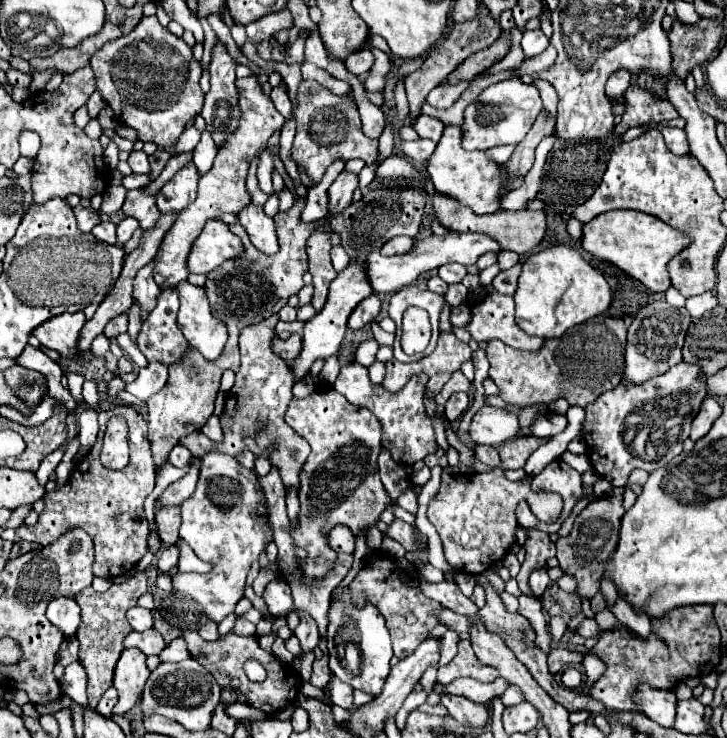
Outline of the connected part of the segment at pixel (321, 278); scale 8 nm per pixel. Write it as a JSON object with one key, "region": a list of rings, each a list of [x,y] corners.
{"region":[[[317,227],[313,231],[313,235],[307,241],[307,255],[309,255],[309,273],[313,275],[313,301],[311,305],[321,311],[325,301],[327,301],[327,293],[329,293],[329,285],[331,281],[337,277],[337,271],[333,269],[331,263],[331,241],[329,241],[329,231],[325,227]]]}

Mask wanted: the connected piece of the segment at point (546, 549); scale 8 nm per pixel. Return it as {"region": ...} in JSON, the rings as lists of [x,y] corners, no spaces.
{"region":[[[527,529],[527,541],[525,541],[525,561],[521,565],[521,571],[517,575],[517,583],[519,583],[519,589],[525,593],[525,595],[531,595],[529,587],[527,587],[527,579],[529,579],[529,573],[533,569],[539,569],[539,567],[545,567],[545,561],[549,557],[555,557],[555,543],[549,539],[547,533],[541,533],[539,529]]]}

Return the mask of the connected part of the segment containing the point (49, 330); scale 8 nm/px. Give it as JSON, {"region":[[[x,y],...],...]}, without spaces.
{"region":[[[61,313],[59,317],[51,317],[45,325],[39,325],[33,335],[49,349],[55,349],[61,357],[73,359],[77,357],[77,337],[85,323],[85,313]]]}

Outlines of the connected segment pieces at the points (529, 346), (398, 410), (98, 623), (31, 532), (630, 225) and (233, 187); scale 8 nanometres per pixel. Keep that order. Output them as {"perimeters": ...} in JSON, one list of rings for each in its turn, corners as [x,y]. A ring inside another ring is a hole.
{"perimeters":[[[[495,293],[495,297],[489,295],[483,301],[469,303],[469,309],[471,321],[463,329],[467,329],[477,343],[499,339],[523,351],[537,351],[543,345],[541,337],[529,337],[517,327],[513,297]]],[[[353,361],[341,369],[337,381],[333,383],[333,389],[337,389],[341,395],[345,395],[349,401],[353,401],[353,405],[361,405],[361,407],[369,409],[383,425],[383,447],[389,449],[389,453],[393,455],[393,459],[397,463],[413,465],[415,461],[421,461],[427,455],[437,451],[433,425],[423,407],[425,383],[427,383],[427,375],[421,373],[421,375],[411,377],[409,383],[403,389],[399,389],[397,393],[389,393],[381,383],[377,383],[377,385],[371,383],[367,367]]],[[[141,571],[131,575],[127,581],[113,585],[105,593],[97,593],[93,587],[89,587],[75,597],[77,605],[81,607],[81,625],[75,637],[79,641],[79,663],[85,667],[85,673],[87,673],[89,709],[95,709],[101,695],[111,687],[113,669],[123,651],[123,637],[131,633],[131,625],[127,623],[125,613],[127,609],[137,605],[137,599],[143,593],[147,593],[147,589],[149,589],[149,577],[147,577],[147,571]]],[[[115,405],[109,411],[101,411],[99,425],[99,437],[93,449],[81,461],[75,463],[67,483],[59,491],[45,493],[45,511],[39,517],[37,525],[35,527],[21,525],[17,529],[17,537],[39,545],[51,545],[67,529],[81,527],[91,535],[95,543],[93,575],[115,579],[119,575],[129,573],[147,553],[149,523],[145,519],[143,503],[155,487],[155,461],[151,457],[151,449],[145,433],[145,419],[133,407]],[[113,413],[121,413],[123,417],[127,417],[127,425],[129,425],[131,459],[129,465],[121,471],[109,471],[99,463],[106,424]]],[[[607,211],[595,217],[593,221],[583,225],[583,237],[581,237],[581,247],[599,257],[601,261],[613,263],[633,279],[641,281],[647,289],[651,291],[667,291],[671,281],[667,275],[667,263],[671,257],[675,257],[689,239],[683,233],[677,233],[677,229],[669,227],[667,223],[661,223],[661,219],[641,213],[641,211]]],[[[257,73],[243,79],[235,79],[235,85],[239,91],[239,109],[241,109],[239,127],[233,133],[229,133],[229,137],[219,145],[213,167],[207,173],[199,175],[197,199],[179,213],[177,221],[173,223],[173,227],[169,229],[169,233],[161,243],[161,251],[157,255],[157,265],[155,265],[155,281],[159,283],[161,289],[173,287],[179,281],[187,279],[189,269],[185,269],[185,257],[189,257],[193,239],[197,237],[197,233],[201,233],[205,221],[219,219],[223,213],[239,213],[245,205],[251,203],[251,195],[245,185],[249,165],[253,157],[259,153],[259,149],[267,145],[271,135],[279,131],[285,123],[285,117],[275,109],[273,99],[263,93],[263,87],[257,81]]]]}

